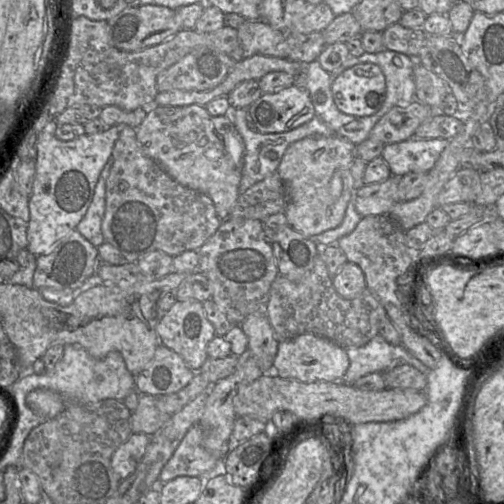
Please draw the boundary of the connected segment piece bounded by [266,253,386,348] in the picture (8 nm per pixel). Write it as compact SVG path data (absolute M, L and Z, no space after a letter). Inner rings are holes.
M321 253L317 256L313 269L299 281L290 281L278 274L270 287L266 305L266 317L278 343L302 334L314 334L343 348L361 347L378 334L379 323L386 318L386 311L376 297L366 287L358 297L351 300L343 299L336 293L332 279Z

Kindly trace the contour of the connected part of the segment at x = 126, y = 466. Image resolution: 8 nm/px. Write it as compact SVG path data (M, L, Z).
M131 434L113 453L110 465L121 480L133 474L137 463L142 459L150 437L144 434Z

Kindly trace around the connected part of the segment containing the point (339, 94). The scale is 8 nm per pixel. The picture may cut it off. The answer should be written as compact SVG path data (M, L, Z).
M376 64L355 65L332 80L332 95L336 107L347 115L374 115L386 97L385 76Z

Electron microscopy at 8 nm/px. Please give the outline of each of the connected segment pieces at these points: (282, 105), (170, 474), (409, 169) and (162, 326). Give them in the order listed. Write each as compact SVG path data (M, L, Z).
M291 85L273 93L263 93L249 108L249 116L262 134L282 133L291 131L316 116L314 106L308 91Z
M193 425L185 434L159 475L161 484L176 477L199 477L214 469L218 461L202 447L202 430Z
M418 139L384 146L381 157L389 166L391 174L402 177L408 173L428 173L449 144L445 139Z
M176 301L158 320L155 330L159 343L178 354L186 367L195 373L200 370L208 358L206 347L216 336L214 327L206 318L202 303L198 301Z

